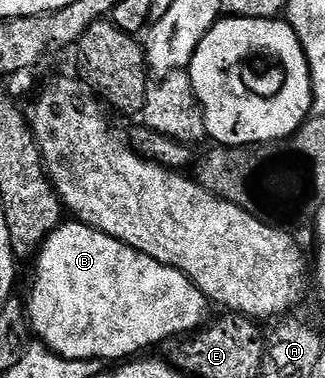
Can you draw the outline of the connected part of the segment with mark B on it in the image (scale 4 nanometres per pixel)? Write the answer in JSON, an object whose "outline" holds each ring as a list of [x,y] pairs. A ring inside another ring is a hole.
{"outline":[[[69,221],[62,222],[61,226],[52,231],[44,243],[42,243],[40,251],[38,251],[35,256],[37,272],[33,275],[33,288],[29,291],[29,299],[27,298],[27,314],[32,334],[36,336],[48,350],[52,351],[59,358],[65,359],[90,359],[100,361],[121,359],[117,361],[125,361],[130,357],[140,356],[142,353],[145,353],[140,353],[140,351],[145,351],[148,347],[155,346],[156,343],[158,346],[164,344],[165,340],[173,339],[177,335],[190,334],[198,330],[198,328],[206,322],[205,314],[211,310],[211,304],[209,300],[206,299],[205,294],[203,294],[182,271],[177,271],[174,267],[163,265],[159,261],[155,261],[151,257],[147,257],[143,253],[131,249],[123,241],[119,241],[107,233],[98,231],[96,227],[89,227],[86,223],[80,221],[72,222],[73,223],[69,223]]]}

